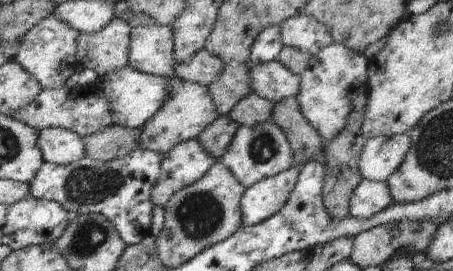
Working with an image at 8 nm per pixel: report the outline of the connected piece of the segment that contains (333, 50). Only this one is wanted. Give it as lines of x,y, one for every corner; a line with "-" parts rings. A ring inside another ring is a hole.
335,41
311,56
305,71
299,76
300,84
296,98
301,113
323,139
330,140
345,127
354,89
366,87
368,67
368,58
363,54

